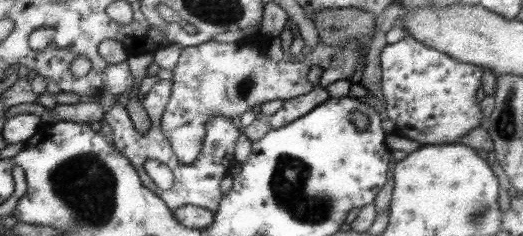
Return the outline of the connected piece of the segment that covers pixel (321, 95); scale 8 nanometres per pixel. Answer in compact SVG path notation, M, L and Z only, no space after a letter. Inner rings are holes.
M316 86L310 93L286 100L283 107L270 116L269 124L273 130L287 126L297 120L297 118L309 114L311 110L317 108L329 98L331 96L327 94L325 87Z

